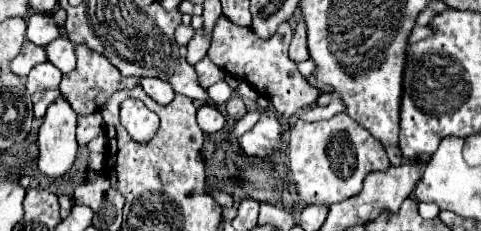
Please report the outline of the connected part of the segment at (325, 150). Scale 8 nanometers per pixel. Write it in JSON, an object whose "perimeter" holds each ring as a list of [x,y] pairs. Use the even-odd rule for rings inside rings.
{"perimeter":[[[337,114],[321,122],[297,120],[289,136],[289,170],[295,194],[303,204],[329,206],[351,198],[363,186],[363,176],[389,168],[383,144],[347,114]]]}

